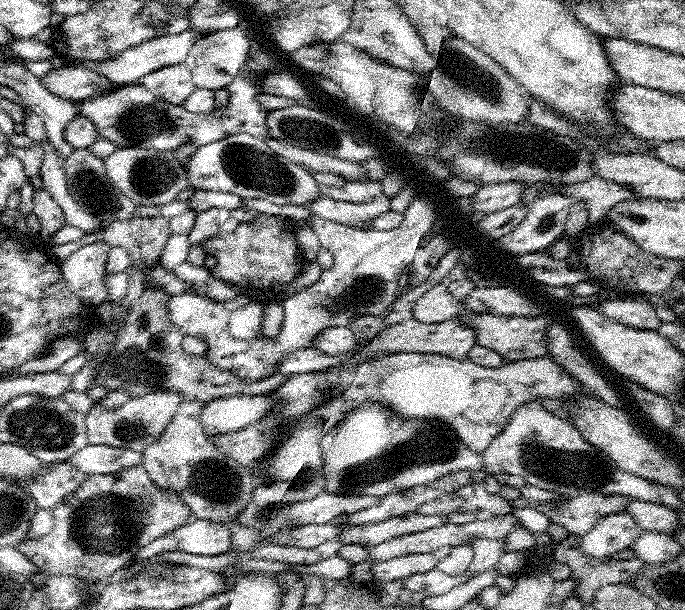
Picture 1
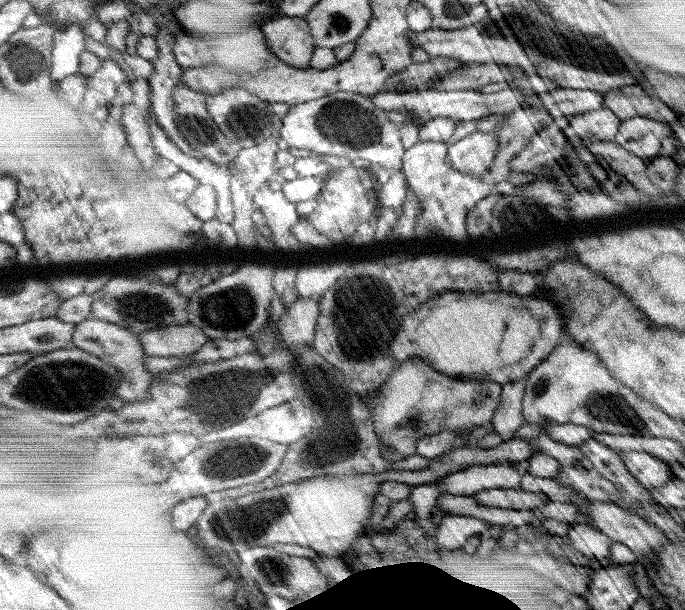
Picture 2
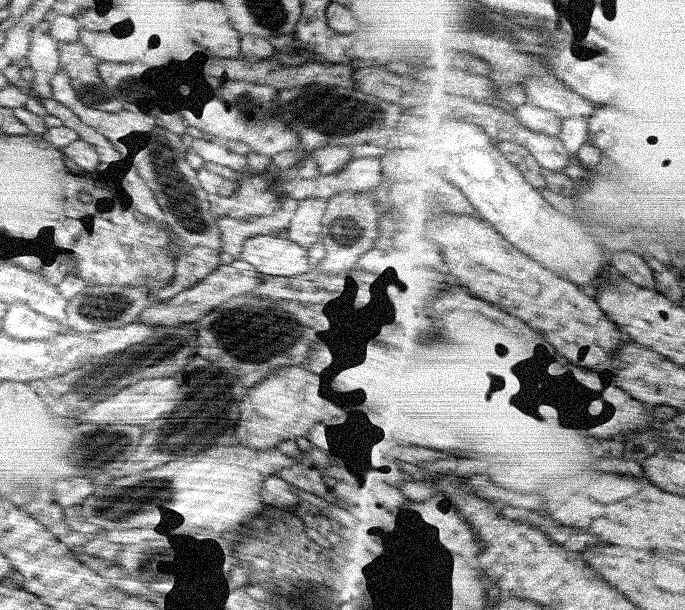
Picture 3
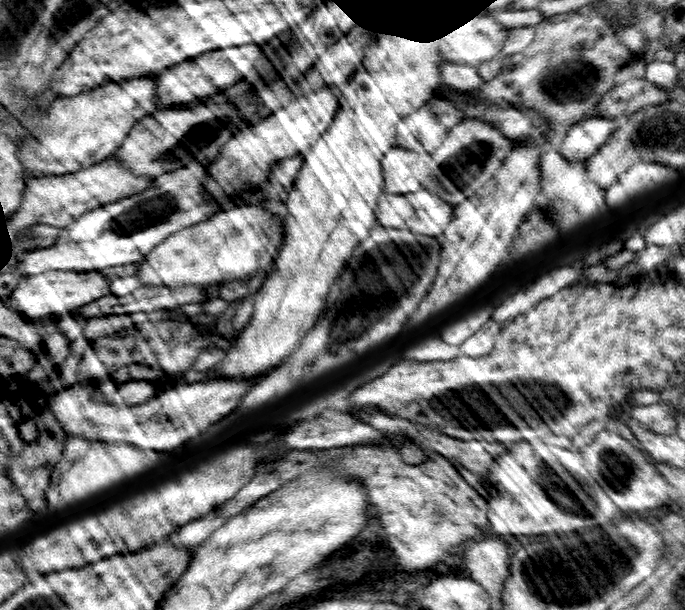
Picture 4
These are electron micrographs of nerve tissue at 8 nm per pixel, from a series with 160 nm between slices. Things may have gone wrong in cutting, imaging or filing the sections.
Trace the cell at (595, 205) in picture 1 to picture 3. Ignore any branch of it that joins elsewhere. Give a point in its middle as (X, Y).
(549, 92)

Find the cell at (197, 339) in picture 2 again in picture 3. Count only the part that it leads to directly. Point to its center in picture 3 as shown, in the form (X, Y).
(20, 322)

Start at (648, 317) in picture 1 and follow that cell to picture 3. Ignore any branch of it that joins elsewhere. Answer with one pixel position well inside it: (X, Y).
(630, 265)

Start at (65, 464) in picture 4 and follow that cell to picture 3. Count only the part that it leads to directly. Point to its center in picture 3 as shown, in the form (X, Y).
(652, 380)

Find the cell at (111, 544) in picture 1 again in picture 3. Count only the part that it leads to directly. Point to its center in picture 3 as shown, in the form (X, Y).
(73, 393)

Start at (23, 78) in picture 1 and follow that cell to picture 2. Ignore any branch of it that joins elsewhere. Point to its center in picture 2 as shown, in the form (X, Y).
(167, 71)

